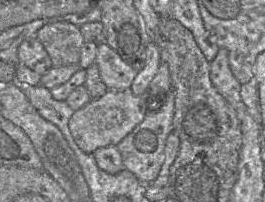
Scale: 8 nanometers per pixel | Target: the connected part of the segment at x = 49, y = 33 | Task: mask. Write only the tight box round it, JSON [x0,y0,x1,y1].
[36,22,85,67]

